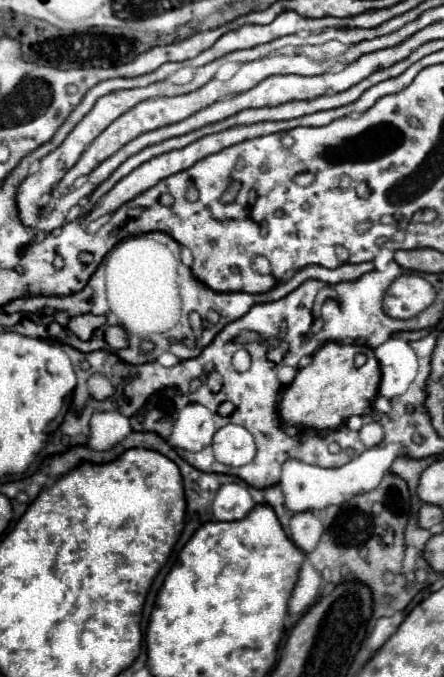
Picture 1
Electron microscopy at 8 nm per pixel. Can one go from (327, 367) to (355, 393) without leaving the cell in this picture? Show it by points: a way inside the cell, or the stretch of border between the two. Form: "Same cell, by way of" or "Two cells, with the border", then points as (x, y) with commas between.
Same cell, by way of (353, 387)

